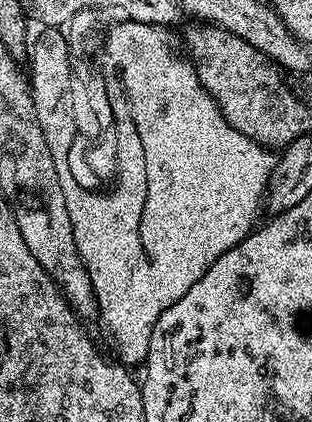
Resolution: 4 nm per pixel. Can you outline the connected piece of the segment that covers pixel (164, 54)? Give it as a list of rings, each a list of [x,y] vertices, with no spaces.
[[[118,20],[106,31],[106,47],[102,50],[106,99],[102,106],[84,83],[74,82],[70,71],[72,53],[65,33],[58,28],[43,29],[35,42],[33,39],[34,63],[28,85],[60,176],[60,188],[64,188],[76,248],[90,274],[100,318],[102,314],[103,324],[114,337],[117,357],[134,368],[137,362],[146,361],[156,320],[208,272],[215,260],[255,229],[254,217],[274,177],[276,158],[267,147],[245,138],[228,124],[200,84],[193,65],[174,51],[163,27]]]

